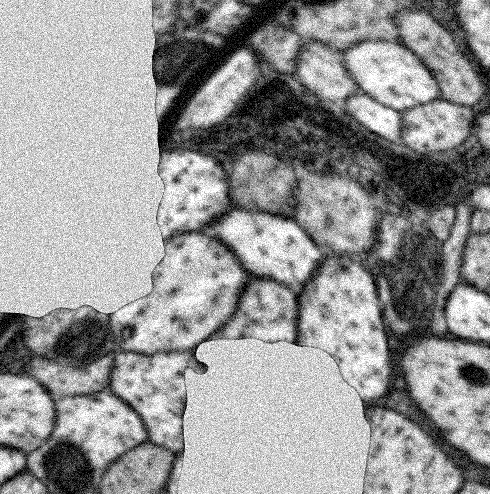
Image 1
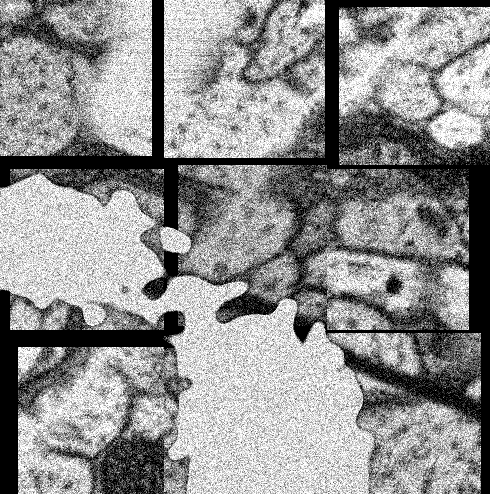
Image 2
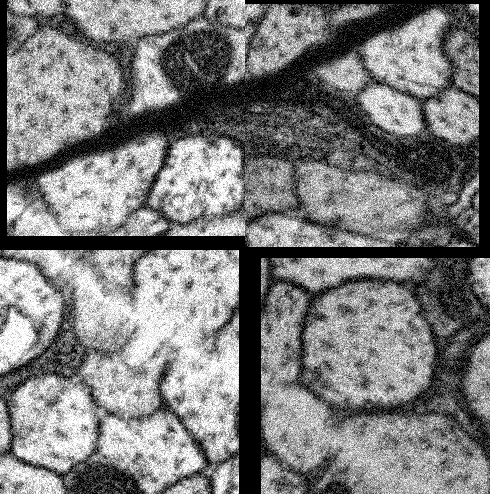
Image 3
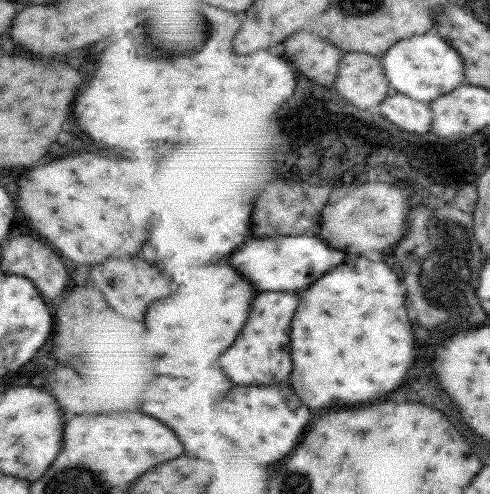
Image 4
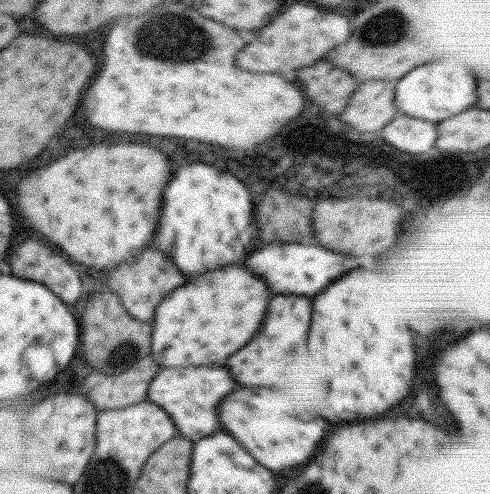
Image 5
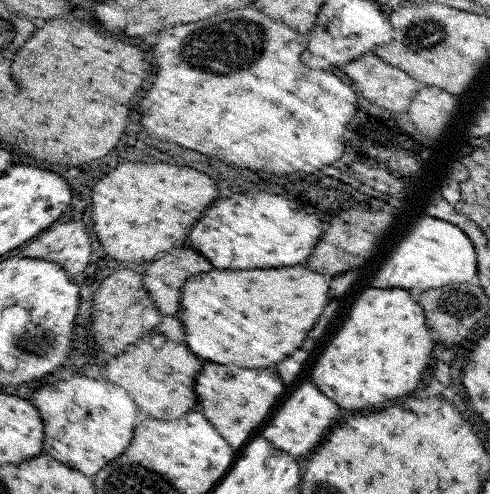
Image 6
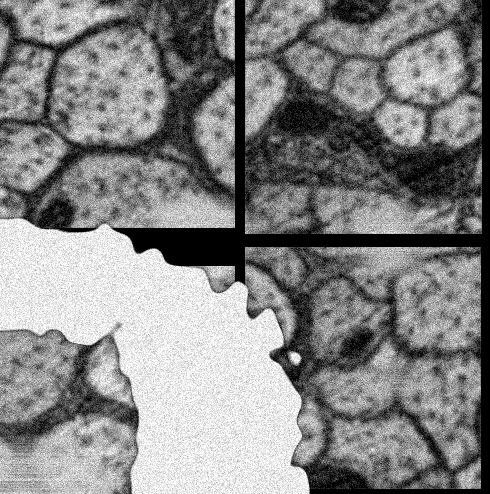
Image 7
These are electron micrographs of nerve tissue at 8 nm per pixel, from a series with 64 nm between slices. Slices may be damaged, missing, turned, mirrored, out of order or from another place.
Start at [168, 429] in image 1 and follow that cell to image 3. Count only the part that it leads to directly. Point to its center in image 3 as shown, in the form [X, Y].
[207, 397]

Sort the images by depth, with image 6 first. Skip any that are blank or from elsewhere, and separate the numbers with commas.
6, 2, 3, 7, 5, 4, 1

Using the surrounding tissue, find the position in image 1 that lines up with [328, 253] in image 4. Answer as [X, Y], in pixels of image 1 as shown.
[320, 249]

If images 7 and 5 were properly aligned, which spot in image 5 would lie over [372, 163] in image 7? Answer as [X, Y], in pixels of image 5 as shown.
[386, 172]

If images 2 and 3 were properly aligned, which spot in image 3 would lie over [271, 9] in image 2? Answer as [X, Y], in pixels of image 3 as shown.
[271, 11]

